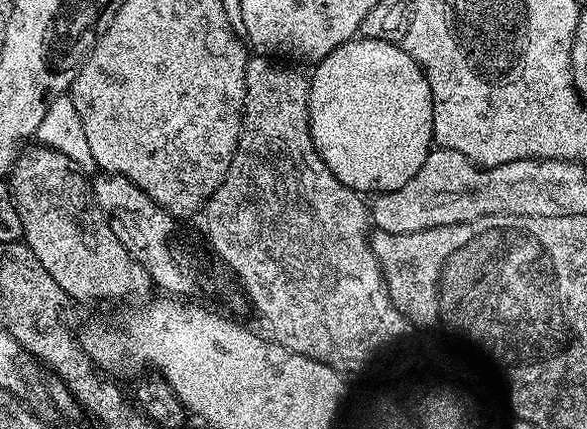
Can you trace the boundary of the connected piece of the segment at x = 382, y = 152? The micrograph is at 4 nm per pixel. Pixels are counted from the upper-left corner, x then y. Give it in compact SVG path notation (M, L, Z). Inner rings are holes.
M357 36L344 42L342 46L336 46L327 57L320 59L314 66L317 67L314 68L313 74L311 73L309 78L309 131L313 137L315 148L327 164L327 168L331 168L331 172L335 172L335 176L340 182L347 184L347 188L357 191L362 196L376 196L403 188L403 184L407 184L407 180L411 180L411 176L415 176L415 172L419 172L419 168L423 168L423 160L427 160L429 151L434 145L433 97L429 81L421 71L421 65L406 52L404 45Z

